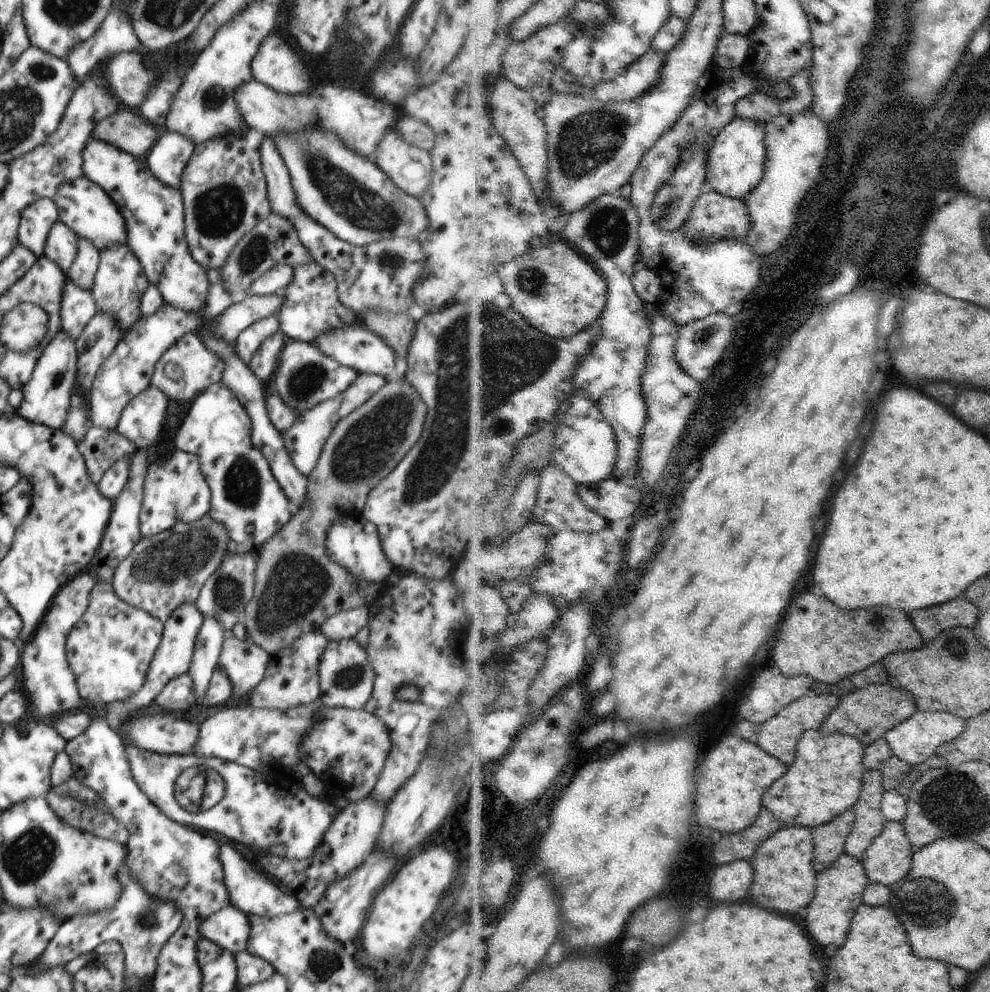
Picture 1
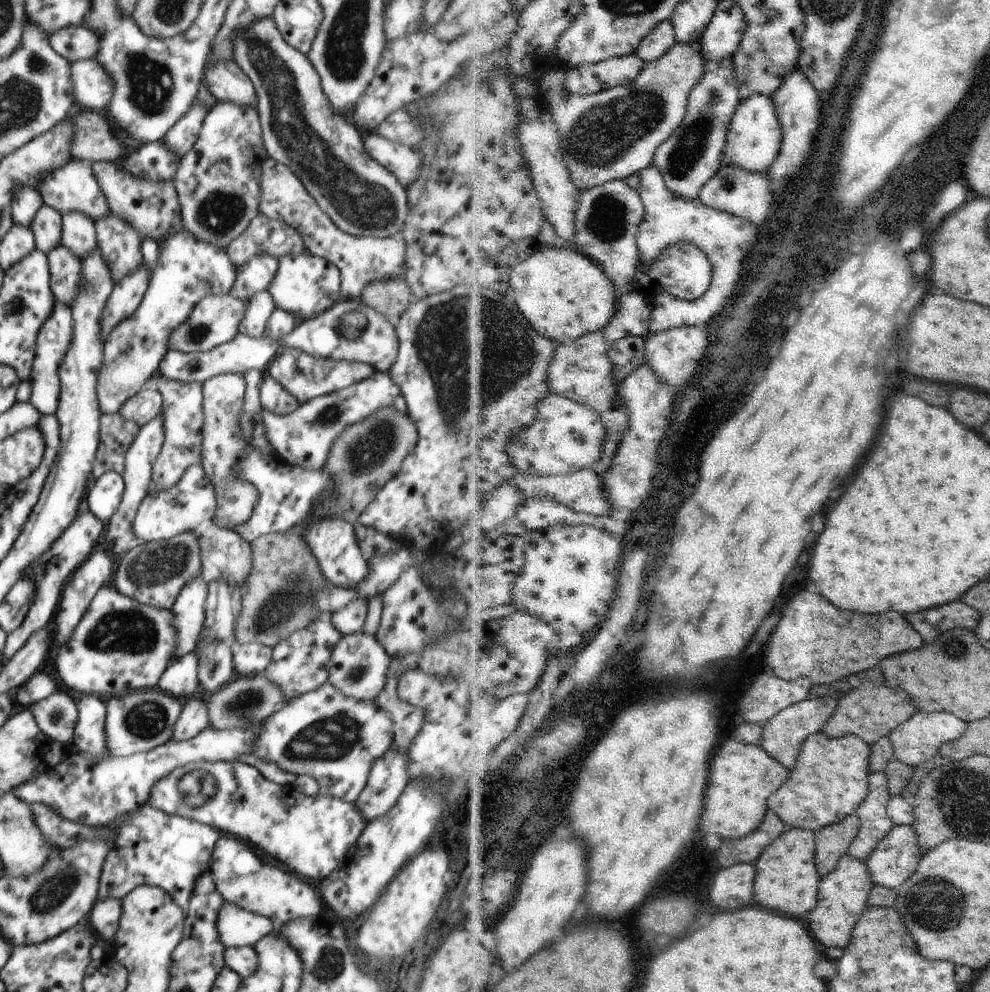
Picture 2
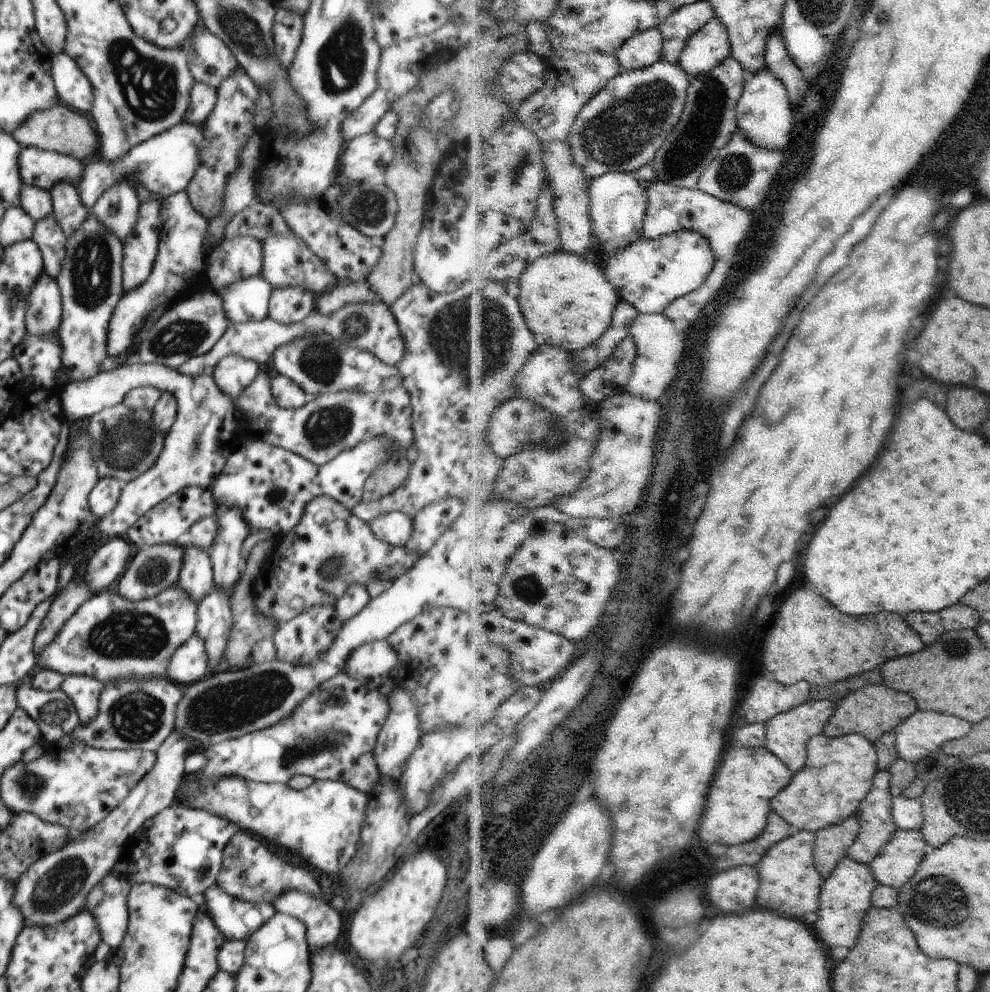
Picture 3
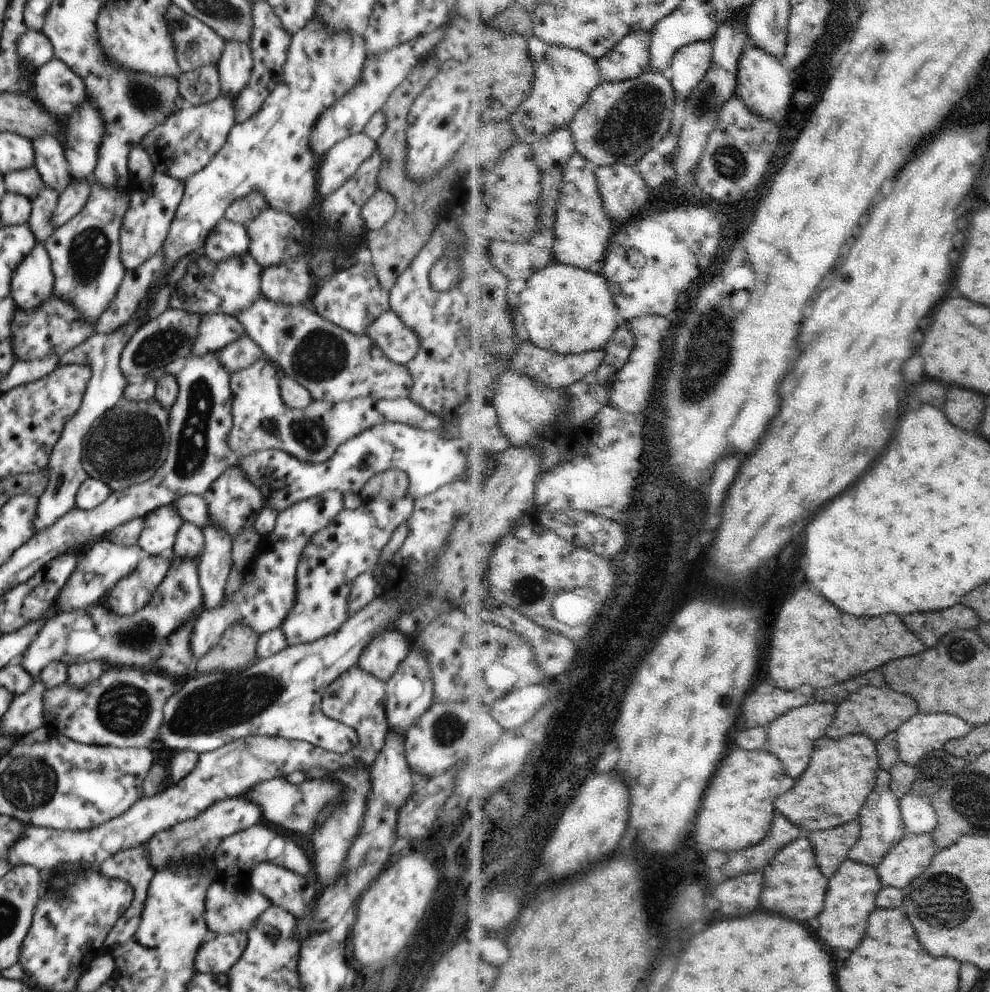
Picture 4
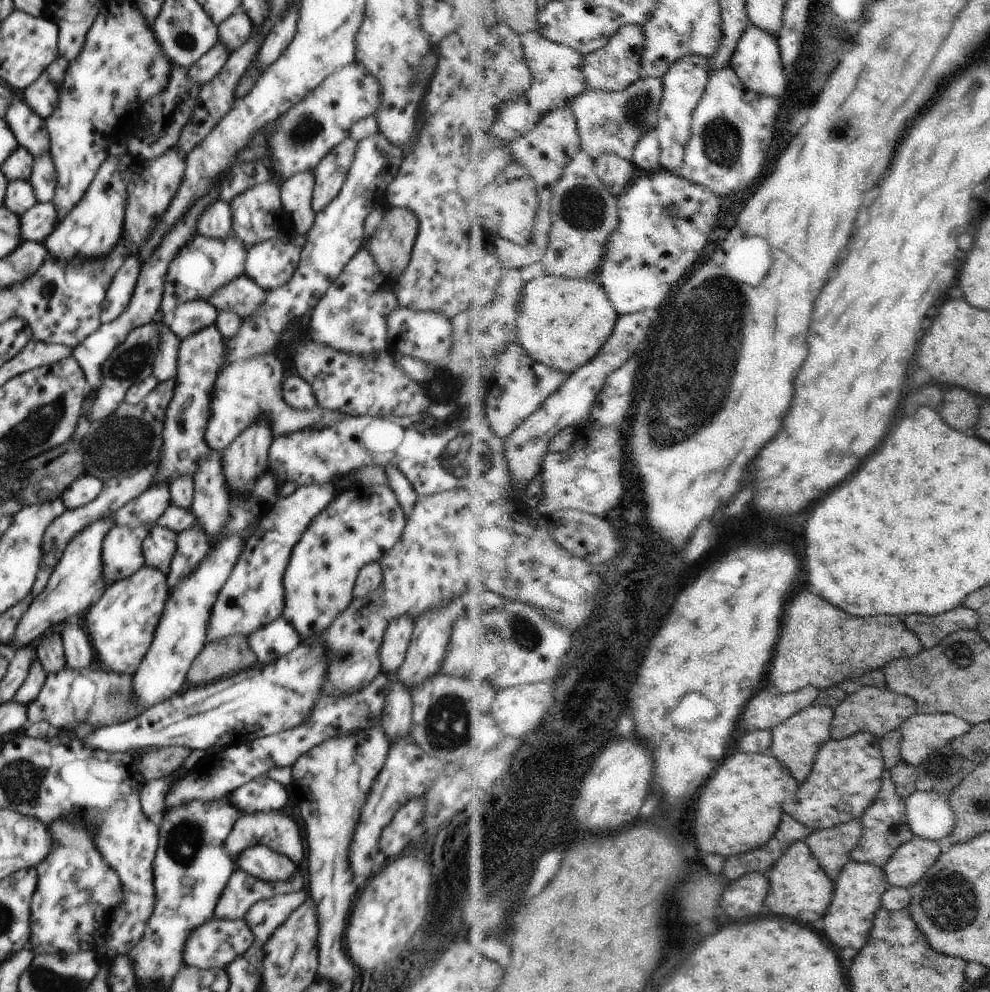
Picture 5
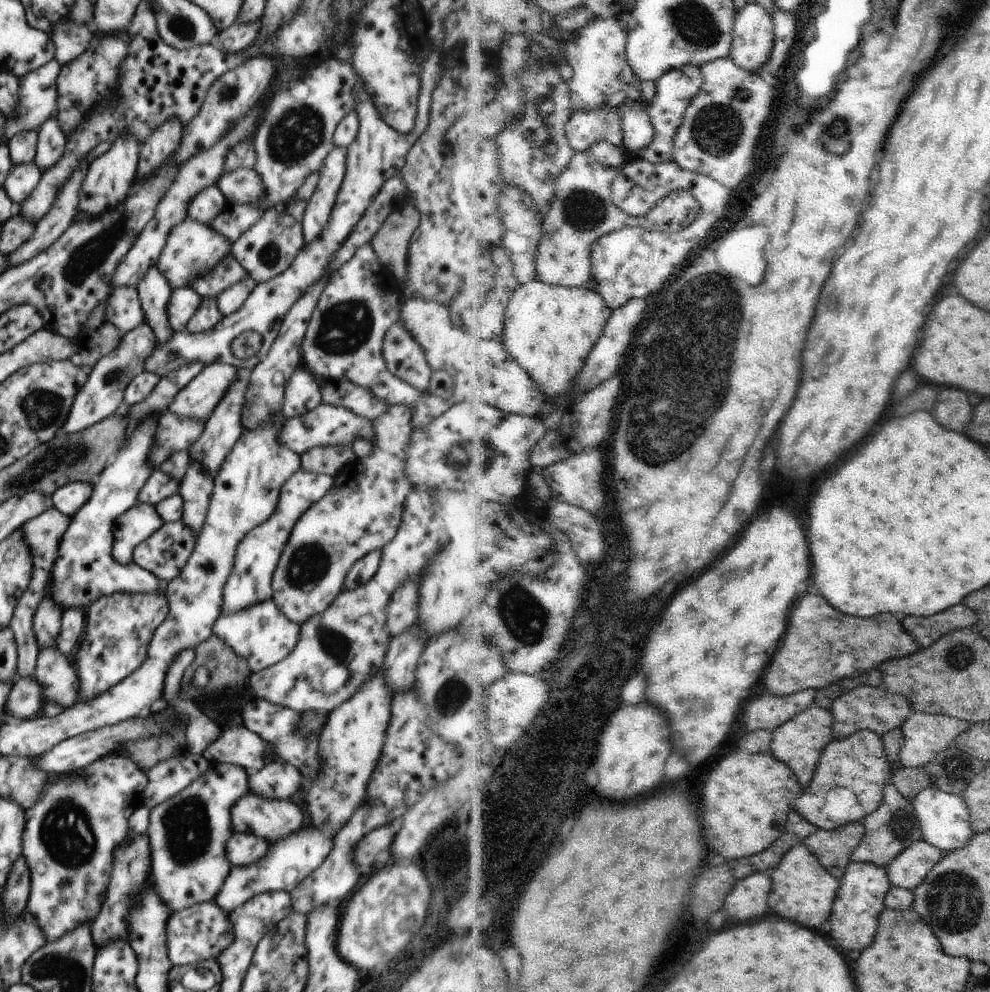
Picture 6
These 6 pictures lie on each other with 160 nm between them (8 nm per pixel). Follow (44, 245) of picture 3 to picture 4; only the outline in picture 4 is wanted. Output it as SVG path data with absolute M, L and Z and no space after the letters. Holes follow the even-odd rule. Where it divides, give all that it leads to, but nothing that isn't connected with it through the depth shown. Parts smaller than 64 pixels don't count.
M44 187L32 200L32 210L28 225L38 243L44 245L58 228L53 225L53 216L58 204L59 194L50 187Z

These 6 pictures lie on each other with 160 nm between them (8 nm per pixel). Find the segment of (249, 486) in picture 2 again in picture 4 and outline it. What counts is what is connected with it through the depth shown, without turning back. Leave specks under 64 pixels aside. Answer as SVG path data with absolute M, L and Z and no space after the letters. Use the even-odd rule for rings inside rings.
M244 335L218 352L217 359L230 374L244 370L262 357L262 349L248 335Z

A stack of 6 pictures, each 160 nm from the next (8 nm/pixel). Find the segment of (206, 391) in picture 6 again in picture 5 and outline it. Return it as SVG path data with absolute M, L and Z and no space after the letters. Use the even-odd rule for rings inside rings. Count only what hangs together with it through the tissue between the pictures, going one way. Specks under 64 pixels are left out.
M266 352L258 358L252 356L252 360L227 363L224 370L218 372L220 378L216 380L216 392L212 400L212 418L206 430L206 442L212 450L218 450L220 454L242 434L242 430L260 416L266 416L272 428L272 438L280 438L304 428L324 428L332 426L334 422L348 418L349 414L336 412L336 410L324 410L317 406L310 410L294 410L282 400L282 384L284 379L283 357L280 352Z

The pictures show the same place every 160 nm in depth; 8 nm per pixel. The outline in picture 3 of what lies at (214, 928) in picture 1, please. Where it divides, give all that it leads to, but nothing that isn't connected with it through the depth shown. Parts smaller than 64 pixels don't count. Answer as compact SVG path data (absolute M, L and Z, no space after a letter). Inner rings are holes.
M212 886L200 898L214 926L227 940L248 939L276 913L268 902L244 902L230 896L222 888Z

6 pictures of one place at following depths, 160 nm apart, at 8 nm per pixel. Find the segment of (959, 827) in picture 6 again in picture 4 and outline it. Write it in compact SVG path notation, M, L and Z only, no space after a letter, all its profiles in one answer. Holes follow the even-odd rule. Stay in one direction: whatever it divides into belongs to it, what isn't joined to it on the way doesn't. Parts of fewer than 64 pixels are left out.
M910 793L901 799L901 807L908 834L931 833L936 828L936 811L929 800L922 800Z

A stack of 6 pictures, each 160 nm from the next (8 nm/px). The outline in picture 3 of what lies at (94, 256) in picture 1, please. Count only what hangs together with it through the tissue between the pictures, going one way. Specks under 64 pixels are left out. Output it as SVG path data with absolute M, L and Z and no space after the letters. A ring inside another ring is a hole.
M68 180L56 182L50 190L50 196L58 226L66 237L72 236L76 228L82 228L82 222L88 216L88 208L80 202L74 184L70 184Z

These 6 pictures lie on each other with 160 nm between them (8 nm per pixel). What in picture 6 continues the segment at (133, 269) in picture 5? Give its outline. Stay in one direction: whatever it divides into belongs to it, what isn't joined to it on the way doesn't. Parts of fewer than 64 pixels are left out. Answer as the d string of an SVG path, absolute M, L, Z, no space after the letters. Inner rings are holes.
M122 286L112 290L106 304L106 314L122 336L138 328L146 320L138 290L134 286Z

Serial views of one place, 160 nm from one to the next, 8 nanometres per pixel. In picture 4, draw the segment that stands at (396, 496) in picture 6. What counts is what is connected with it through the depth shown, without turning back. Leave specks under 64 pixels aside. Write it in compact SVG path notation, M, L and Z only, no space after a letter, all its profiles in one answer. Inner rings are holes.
M372 499L354 510L342 510L330 526L314 534L298 564L298 594L294 606L281 624L287 646L308 644L336 632L350 616L350 583L362 573L373 572L378 557L392 533L413 513L414 499Z

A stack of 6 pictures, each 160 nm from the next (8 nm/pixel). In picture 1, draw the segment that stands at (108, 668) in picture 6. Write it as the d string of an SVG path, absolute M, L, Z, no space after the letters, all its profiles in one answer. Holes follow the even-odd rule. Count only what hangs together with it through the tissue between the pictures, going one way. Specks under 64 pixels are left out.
M209 514L194 522L178 521L164 532L142 537L117 566L110 583L120 600L164 624L175 608L196 602L200 589L218 570L231 547L234 546L226 527Z

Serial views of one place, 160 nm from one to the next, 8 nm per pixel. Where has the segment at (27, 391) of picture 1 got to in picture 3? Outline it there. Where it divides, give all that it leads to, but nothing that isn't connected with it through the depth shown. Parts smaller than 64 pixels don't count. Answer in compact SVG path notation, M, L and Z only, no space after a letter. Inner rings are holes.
M46 272L38 276L30 296L26 296L25 324L32 336L56 334L62 322L62 298L58 284Z

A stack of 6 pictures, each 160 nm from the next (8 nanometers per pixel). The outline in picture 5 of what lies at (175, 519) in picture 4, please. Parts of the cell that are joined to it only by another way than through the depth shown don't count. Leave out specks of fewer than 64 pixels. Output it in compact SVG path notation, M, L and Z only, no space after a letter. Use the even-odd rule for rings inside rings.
M154 524L142 546L144 564L160 570L162 576L168 578L176 550L177 535L165 526Z

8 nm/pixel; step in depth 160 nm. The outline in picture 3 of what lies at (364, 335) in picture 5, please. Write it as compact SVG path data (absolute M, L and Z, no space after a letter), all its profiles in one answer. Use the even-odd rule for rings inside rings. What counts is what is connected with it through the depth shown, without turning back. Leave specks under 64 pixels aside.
M367 278L364 280L348 280L339 282L336 286L332 286L330 290L322 292L315 298L315 311L324 316L330 316L334 312L338 312L340 308L344 308L346 304L376 304L380 302L380 296L376 294L376 290L370 288Z

